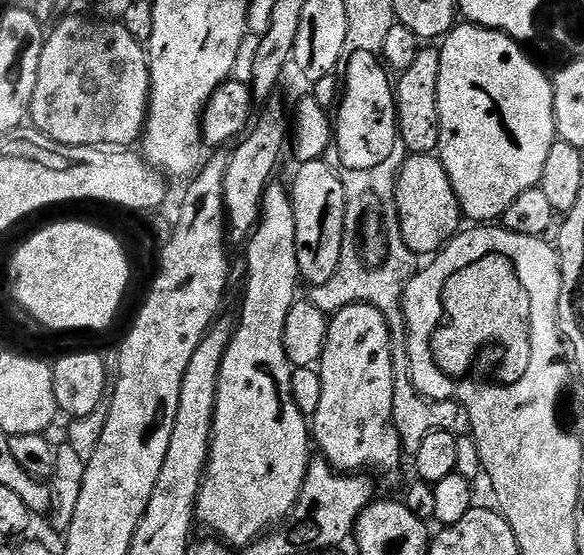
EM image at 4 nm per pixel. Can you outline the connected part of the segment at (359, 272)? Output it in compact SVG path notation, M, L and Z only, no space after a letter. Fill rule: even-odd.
M407 248L392 250L385 260L384 266L371 266L364 258L356 258L348 266L349 259L338 260L336 275L331 284L311 291L310 301L325 314L331 316L346 308L348 303L364 303L372 305L385 318L389 328L390 356L392 357L394 376L394 408L392 409L391 429L400 438L400 448L405 455L413 456L422 445L422 440L431 433L455 431L456 421L461 421L462 407L456 402L430 402L420 395L412 382L412 365L408 359L408 325L404 319L404 289L408 281L416 275L418 269L417 255ZM349 270L352 274L347 274Z

